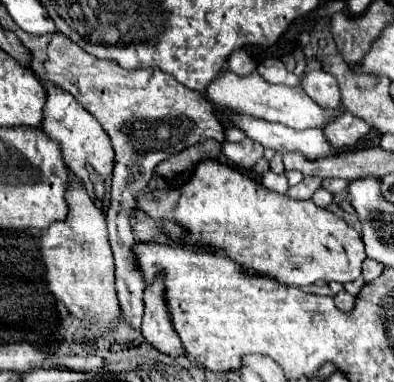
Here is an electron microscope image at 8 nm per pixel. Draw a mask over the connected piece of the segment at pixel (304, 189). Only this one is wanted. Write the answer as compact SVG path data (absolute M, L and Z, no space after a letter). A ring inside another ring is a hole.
M305 177L300 184L291 186L287 192L293 199L311 199L316 190L321 186L322 179L318 177Z

